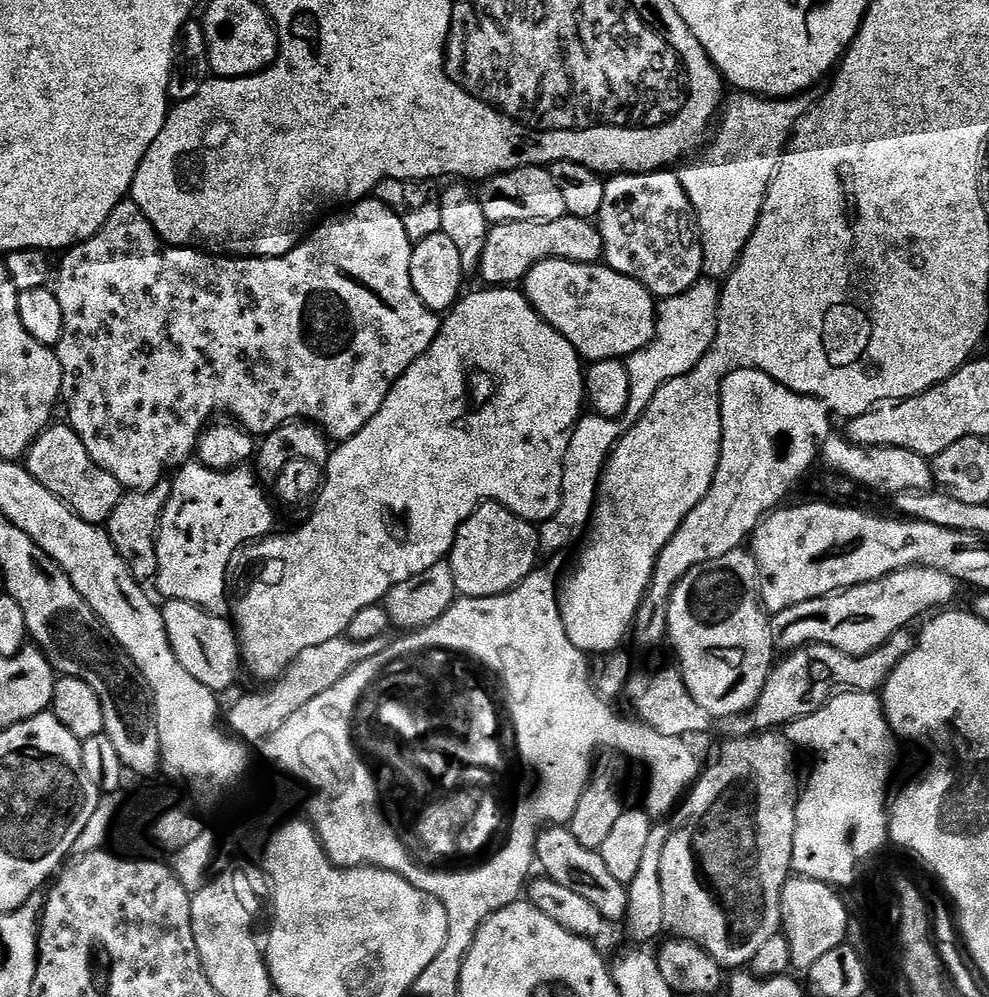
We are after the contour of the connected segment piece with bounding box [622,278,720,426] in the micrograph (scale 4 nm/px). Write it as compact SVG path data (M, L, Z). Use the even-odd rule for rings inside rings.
M701 278L690 290L661 299L656 314L656 337L640 352L627 357L630 374L630 402L622 420L625 425L636 423L650 406L654 394L667 380L684 376L710 350L716 333L716 315L720 309L720 288L711 279Z

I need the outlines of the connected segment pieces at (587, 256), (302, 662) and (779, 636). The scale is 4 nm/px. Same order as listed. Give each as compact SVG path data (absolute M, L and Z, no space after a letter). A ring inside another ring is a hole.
M566 215L557 220L494 224L488 229L486 250L482 250L478 276L488 286L516 286L527 276L529 268L543 260L598 264L603 255L604 243L600 237L600 229L592 220Z
M345 634L338 638L330 638L330 642L322 642L319 646L310 646L302 650L302 654L298 654L298 658L294 658L291 666L273 679L276 681L265 692L252 692L249 696L242 697L229 710L228 726L226 722L227 731L244 742L249 742L248 740L267 741L276 735L277 730L291 716L300 713L302 706L314 702L318 694L342 682L342 678L346 678L346 674L350 674L354 666L362 666L362 662L372 661L375 655L382 654L388 643L389 641L384 636L370 638L370 642L358 642L351 640Z
M903 568L874 582L859 584L822 599L800 602L775 613L769 619L772 643L782 652L820 643L832 645L848 656L864 656L884 645L897 631L907 629L908 623L923 612L931 613L941 606L951 605L948 603L956 596L956 587L955 577L942 570Z

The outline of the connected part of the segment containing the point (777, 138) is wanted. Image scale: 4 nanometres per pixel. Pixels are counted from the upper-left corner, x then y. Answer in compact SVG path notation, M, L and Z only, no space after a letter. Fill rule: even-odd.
M742 91L732 95L727 97L723 105L712 145L693 164L685 163L683 165L685 168L679 169L678 172L682 190L686 192L686 198L692 203L692 214L696 217L704 259L703 275L708 278L727 277L740 261L742 250L746 242L750 242L750 234L754 234L756 223L760 220L760 211L772 175L780 164L780 157L784 155L788 141L796 130L796 123L808 113L810 107L809 101L804 101L804 98L761 98L752 95L751 92Z

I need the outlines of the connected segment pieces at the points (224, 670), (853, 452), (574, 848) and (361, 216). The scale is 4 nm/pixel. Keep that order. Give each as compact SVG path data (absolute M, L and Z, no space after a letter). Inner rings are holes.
M181 600L167 601L162 611L164 629L178 663L182 664L190 678L202 682L202 686L212 689L216 694L226 691L236 680L240 660L242 664L242 653L235 627L223 615L208 612L205 608Z
M829 435L822 444L822 460L825 460L843 479L851 480L853 485L881 492L884 496L895 498L904 492L929 491L935 480L931 463L913 451L898 446L862 446L854 444L843 435Z
M553 825L544 829L536 839L536 859L539 867L544 868L543 873L549 879L558 882L560 886L569 887L570 890L593 903L605 921L621 921L625 917L627 887L612 876L599 851L586 850L584 846L579 845L569 827Z
M126 198L112 211L108 221L92 237L88 240L80 241L79 244L72 245L71 248L67 249L61 255L64 257L60 260L60 268L58 264L54 272L54 291L58 298L58 306L62 306L62 338L54 345L54 351L58 362L62 366L62 390L60 391L60 395L62 397L62 404L68 407L68 417L66 417L66 420L78 434L78 438L82 438L82 446L86 446L90 458L94 462L98 462L98 466L102 466L102 470L114 474L114 478L118 478L121 489L131 490L133 492L145 492L153 488L160 480L165 479L166 474L189 463L196 451L196 443L200 441L200 433L204 431L209 421L215 417L212 416L215 412L232 412L231 419L239 424L245 432L253 434L267 434L275 428L280 428L290 420L307 420L308 423L317 424L319 428L323 428L324 435L336 442L346 441L354 434L358 434L358 430L362 430L362 426L366 426L366 422L370 422L370 418L374 418L374 414L378 414L378 410L382 406L386 394L390 394L390 390L395 386L397 378L434 342L434 338L440 333L442 320L437 313L431 312L425 306L422 298L418 298L418 294L414 294L414 286L410 282L410 258L412 257L414 242L407 236L406 227L403 226L402 218L399 217L399 214L390 206L383 204L382 201L375 198L358 200L345 208L348 209L345 212L338 213L337 216L330 217L325 224L317 223L305 235L304 239L297 244L296 248L290 250L284 256L233 258L227 254L209 254L207 251L201 250L196 246L178 248L165 244L159 234L154 230L152 223L141 214L140 207L131 198Z

